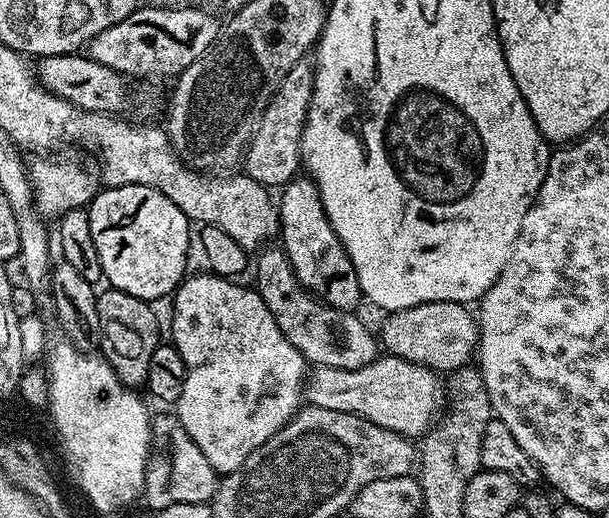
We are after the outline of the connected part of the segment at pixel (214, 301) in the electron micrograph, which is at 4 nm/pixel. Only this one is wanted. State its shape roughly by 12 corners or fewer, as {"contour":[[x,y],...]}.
{"contour":[[257,289],[172,295],[176,413],[215,475],[303,405],[306,357]]}

